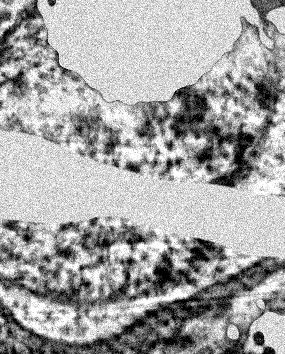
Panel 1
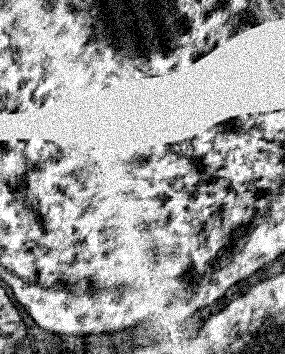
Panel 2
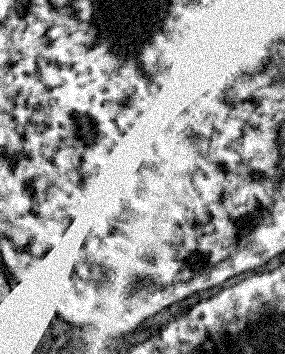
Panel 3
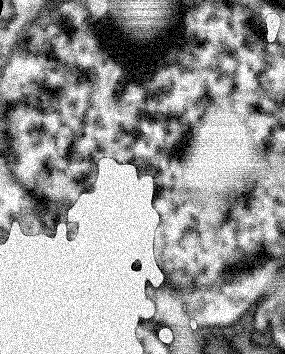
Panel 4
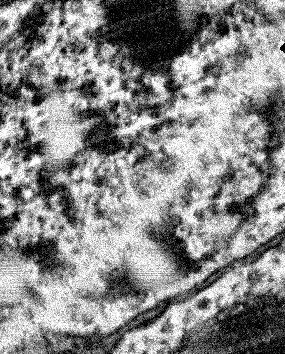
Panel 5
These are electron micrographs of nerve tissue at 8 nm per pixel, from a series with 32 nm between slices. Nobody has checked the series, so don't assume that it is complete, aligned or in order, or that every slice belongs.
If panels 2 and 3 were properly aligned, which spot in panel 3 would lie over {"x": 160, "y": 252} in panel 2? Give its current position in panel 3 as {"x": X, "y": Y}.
{"x": 163, "y": 237}

